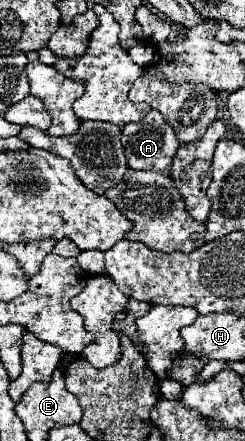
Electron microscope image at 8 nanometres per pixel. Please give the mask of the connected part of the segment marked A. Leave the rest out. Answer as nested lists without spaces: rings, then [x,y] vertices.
[[[149,111],[141,121],[127,123],[121,137],[127,165],[131,169],[171,173],[171,161],[179,149],[173,129],[157,111]]]

